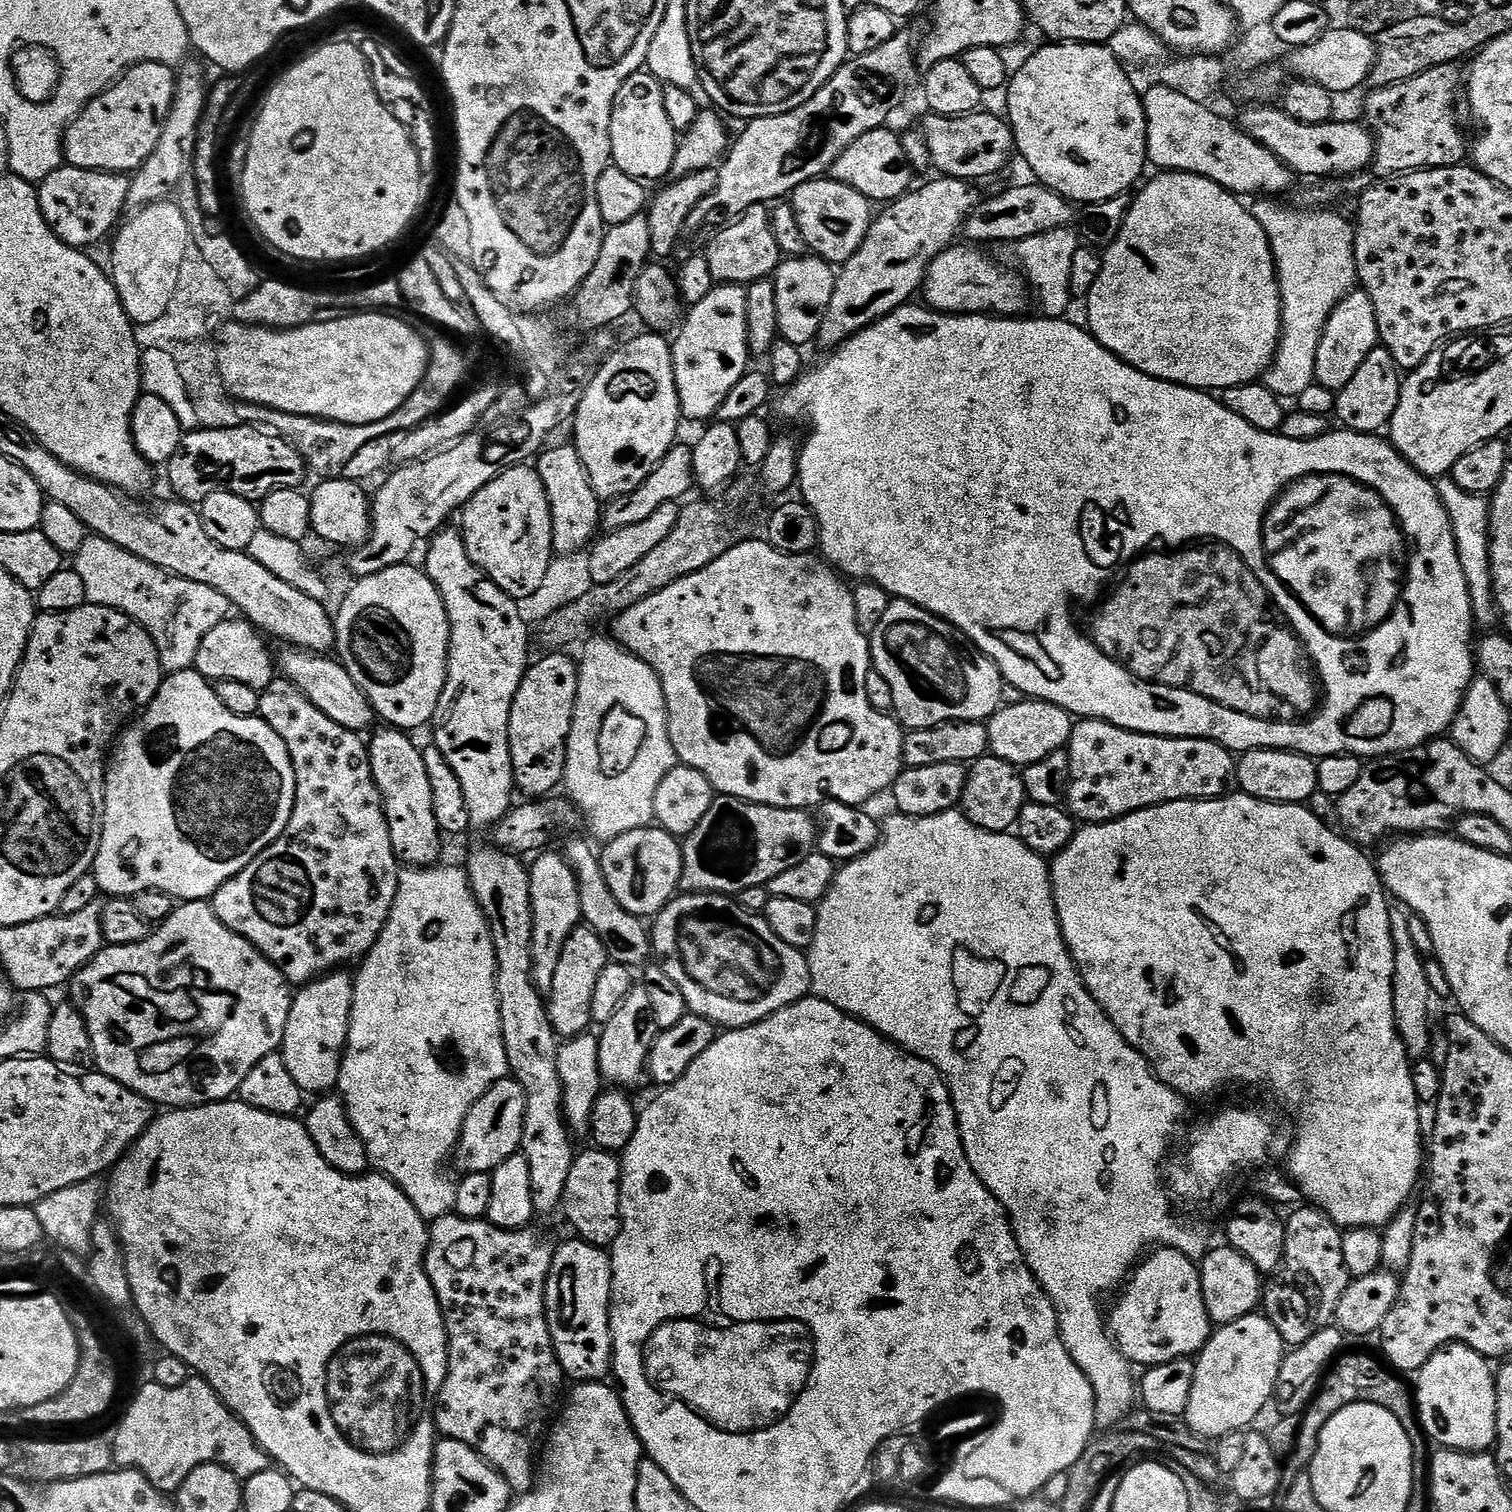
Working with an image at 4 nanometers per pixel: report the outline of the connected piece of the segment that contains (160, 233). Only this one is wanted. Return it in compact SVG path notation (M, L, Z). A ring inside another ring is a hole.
M171 199L147 204L131 215L115 233L110 275L128 319L135 324L138 320L155 320L164 311L164 305L168 304L168 297L177 282L177 269L183 264L190 247L190 233L186 218L182 218L182 210Z

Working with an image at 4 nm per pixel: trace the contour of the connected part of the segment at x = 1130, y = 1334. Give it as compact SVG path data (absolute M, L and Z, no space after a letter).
M1157 1247L1151 1254L1145 1255L1137 1263L1120 1294L1120 1301L1113 1306L1112 1312L1110 1308L1107 1313L1106 1327L1120 1353L1133 1365L1151 1366L1195 1357L1212 1336L1214 1325L1202 1298L1202 1278L1197 1261L1178 1250Z

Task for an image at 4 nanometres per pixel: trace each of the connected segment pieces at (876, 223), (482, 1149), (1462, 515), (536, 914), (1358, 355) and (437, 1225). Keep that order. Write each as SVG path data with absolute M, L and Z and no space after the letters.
M944 176L943 178L936 178L940 180L932 180L929 184L924 184L920 189L909 190L900 197L899 200L893 200L887 205L888 208L884 213L877 215L873 219L872 224L868 227L866 238L862 242L862 246L855 252L839 269L836 277L836 285L834 286L834 298L830 298L830 310L826 310L826 318L822 318L822 326L818 330L815 343L821 344L827 350L835 350L850 339L854 334L858 334L863 328L869 328L870 325L876 324L884 316L890 315L895 308L902 308L905 304L913 299L912 296L921 291L924 279L928 273L928 267L934 262L934 258L938 258L938 254L942 254L946 249L953 247L957 243L956 235L959 237L964 230L964 223L968 220L968 215L976 209L976 205L980 203L981 193L975 192L973 185L967 180L955 180L952 176Z
M505 1078L493 1086L466 1114L466 1122L460 1131L460 1141L456 1143L454 1149L454 1164L461 1169L461 1173L470 1172L493 1172L499 1164L506 1162L506 1158L517 1155L520 1152L520 1143L522 1142L522 1130L524 1129L524 1115L526 1114L526 1098L522 1086L511 1078Z
M1451 475L1439 477L1435 481L1442 506L1452 523L1454 542L1458 550L1458 562L1462 562L1462 574L1466 577L1466 586L1470 594L1472 619L1484 630L1492 630L1498 624L1498 609L1492 594L1492 567L1490 566L1489 520L1490 504L1484 496L1462 490Z
M541 851L535 857L537 860L530 864L528 874L532 899L532 981L544 994L552 991L554 970L558 970L562 946L566 946L572 931L582 924L574 870L559 851L552 851Z
M1363 290L1349 292L1330 314L1322 338L1318 342L1315 383L1326 386L1334 393L1340 392L1346 386L1346 382L1354 378L1366 354L1370 354L1370 350L1374 350L1379 344L1380 335L1374 314L1374 302L1370 302L1370 298Z
M455 1214L443 1216L431 1221L428 1249L424 1255L424 1269L434 1286L434 1294L440 1303L440 1309L444 1315L444 1329L448 1335L448 1372L444 1376L440 1393L434 1398L436 1431L445 1440L466 1442L466 1446L473 1448L495 1472L502 1474L502 1478L506 1480L508 1487L513 1490L527 1490L534 1483L532 1455L536 1452L536 1443L539 1440L541 1443L542 1437L545 1435L546 1425L549 1423L548 1411L552 1407L554 1407L553 1409L557 1407L556 1399L559 1398L560 1391L562 1391L562 1396L565 1391L564 1383L566 1383L564 1371L556 1357L554 1342L550 1338L550 1330L546 1322L546 1302L544 1301L544 1291L552 1265L554 1244L551 1244L546 1237L539 1236L534 1229L535 1227L532 1226L527 1228L499 1228L489 1224L487 1219L467 1220Z

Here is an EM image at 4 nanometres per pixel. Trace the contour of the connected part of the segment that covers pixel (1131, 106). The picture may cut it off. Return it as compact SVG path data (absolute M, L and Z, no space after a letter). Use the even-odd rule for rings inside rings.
M1076 41L1052 42L1046 47L1036 51L1016 72L1011 75L1006 86L1008 92L1008 113L1006 118L1012 128L1013 145L1017 153L1021 154L1029 168L1034 172L1033 176L1039 183L1047 188L1062 194L1067 200L1078 206L1085 204L1097 204L1109 201L1110 198L1123 196L1140 178L1144 168L1147 167L1148 131L1146 130L1146 118L1143 97L1134 90L1130 80L1129 71L1125 65L1113 54L1111 47L1103 44L1080 44Z

